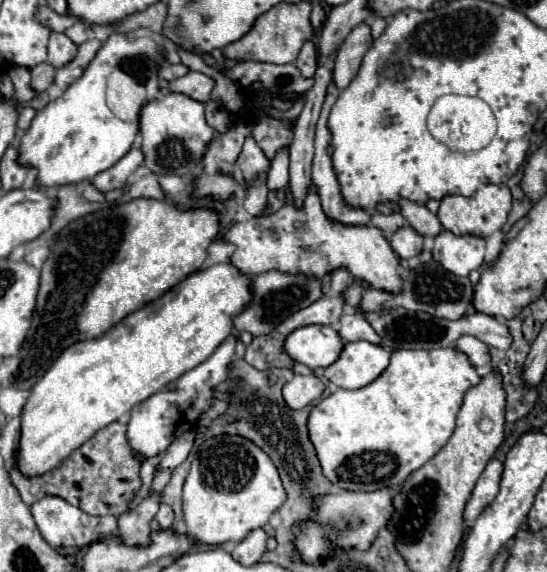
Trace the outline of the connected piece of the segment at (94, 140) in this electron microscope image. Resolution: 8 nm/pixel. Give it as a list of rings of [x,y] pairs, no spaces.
[[[111,34],[85,68],[83,76],[75,80],[55,102],[49,102],[31,122],[31,128],[19,142],[19,162],[39,168],[39,184],[65,186],[91,180],[95,174],[111,168],[133,146],[139,134],[137,122],[119,120],[105,104],[107,76],[127,58],[147,58],[147,68],[155,72],[161,46],[151,38],[129,40],[127,34]]]

